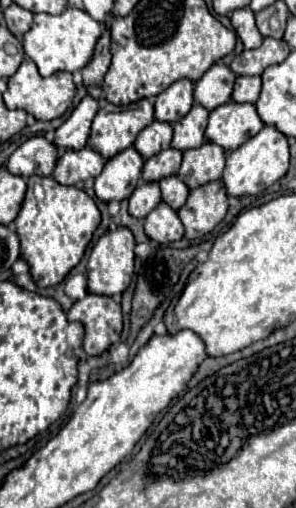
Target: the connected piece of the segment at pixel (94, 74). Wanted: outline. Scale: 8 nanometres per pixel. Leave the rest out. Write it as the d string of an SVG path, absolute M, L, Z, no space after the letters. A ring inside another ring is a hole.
M107 25L105 33L101 35L101 39L95 47L95 55L93 55L91 63L87 63L81 71L83 85L101 85L109 65L111 65L111 51L109 51L109 25Z

